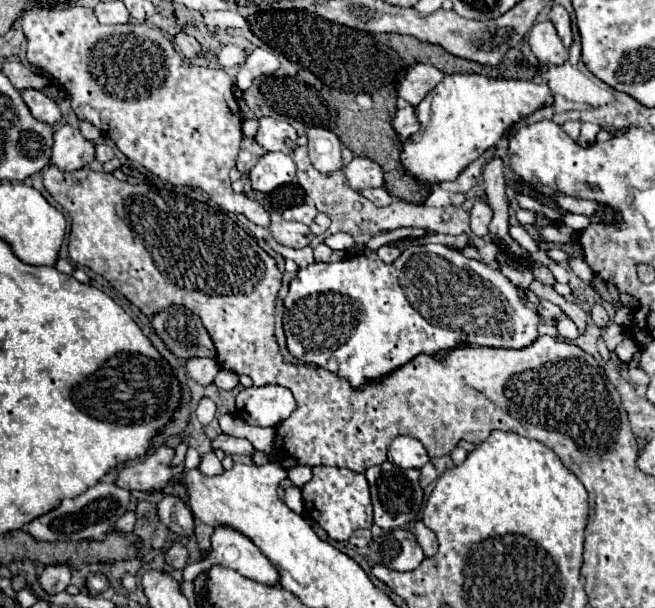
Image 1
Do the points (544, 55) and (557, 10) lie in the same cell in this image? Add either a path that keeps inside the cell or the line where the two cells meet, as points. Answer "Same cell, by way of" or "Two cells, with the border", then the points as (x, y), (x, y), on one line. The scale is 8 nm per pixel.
Two cells, with the border (545, 18), (554, 24), (562, 43), (569, 48)

